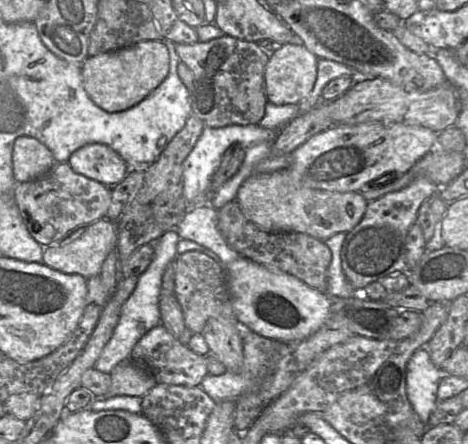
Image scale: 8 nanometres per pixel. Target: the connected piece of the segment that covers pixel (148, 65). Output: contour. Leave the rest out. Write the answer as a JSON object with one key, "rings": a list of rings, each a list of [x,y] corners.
{"rings":[[[144,40],[111,52],[89,56],[83,62],[84,88],[91,100],[106,112],[127,110],[145,99],[167,77],[169,53],[161,40]]]}

